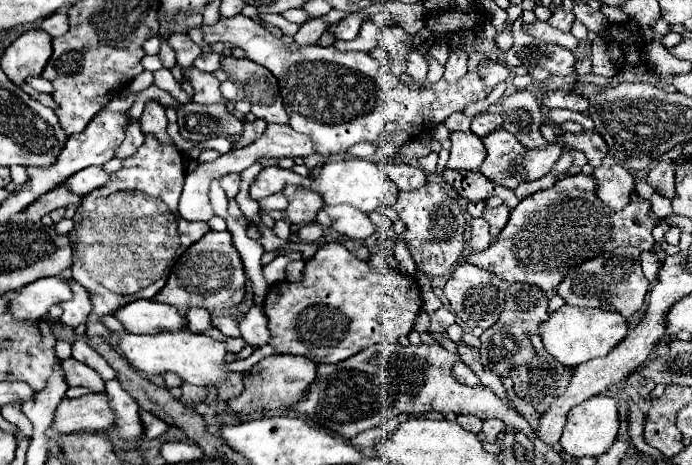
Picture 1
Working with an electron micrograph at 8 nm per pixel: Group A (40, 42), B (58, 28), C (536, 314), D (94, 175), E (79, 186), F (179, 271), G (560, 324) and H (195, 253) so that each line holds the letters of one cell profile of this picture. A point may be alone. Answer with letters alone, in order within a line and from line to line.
A
B
C
D E
F H
G

